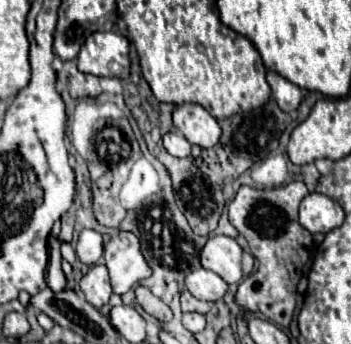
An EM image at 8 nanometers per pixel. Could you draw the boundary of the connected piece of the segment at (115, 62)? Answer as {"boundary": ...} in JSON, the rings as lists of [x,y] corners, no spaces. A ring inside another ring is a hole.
{"boundary":[[[94,32],[78,54],[78,70],[94,76],[130,76],[130,42],[118,32]]]}

